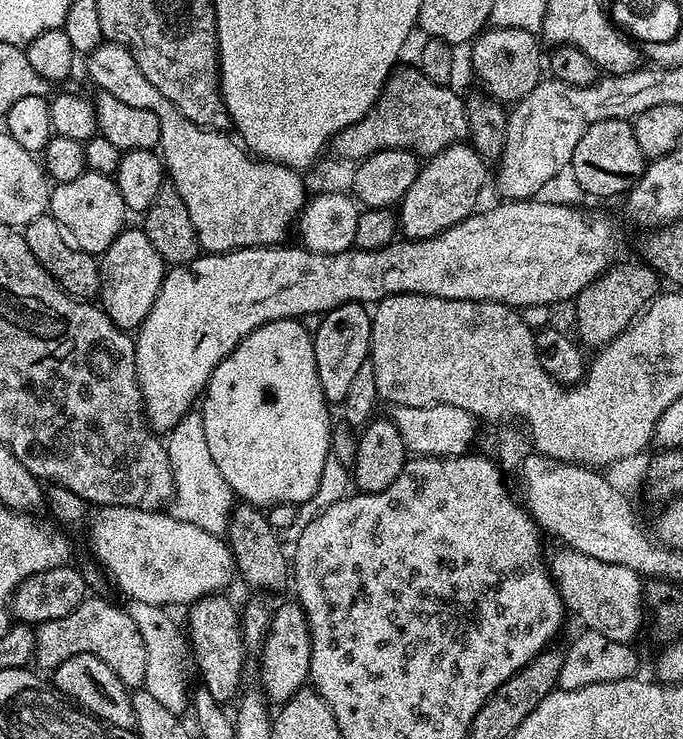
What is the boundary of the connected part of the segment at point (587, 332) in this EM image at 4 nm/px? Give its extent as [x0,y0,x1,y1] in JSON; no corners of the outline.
[574,263,658,350]

